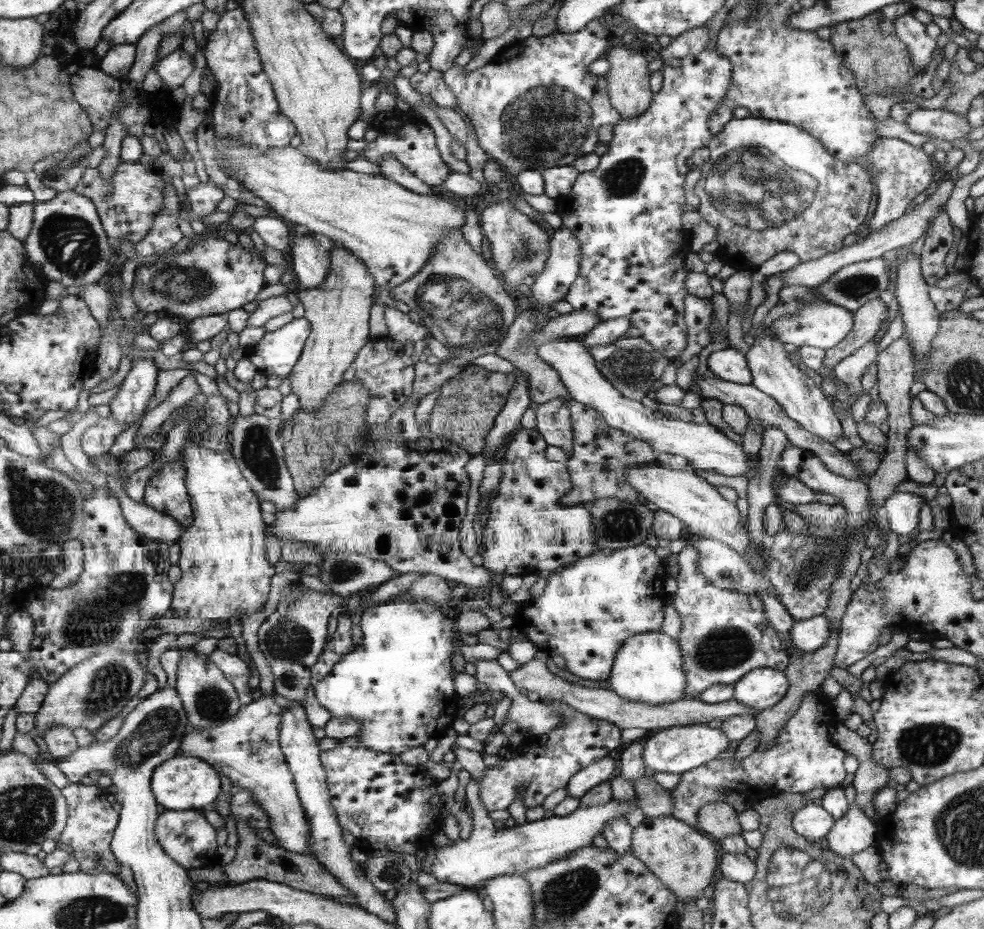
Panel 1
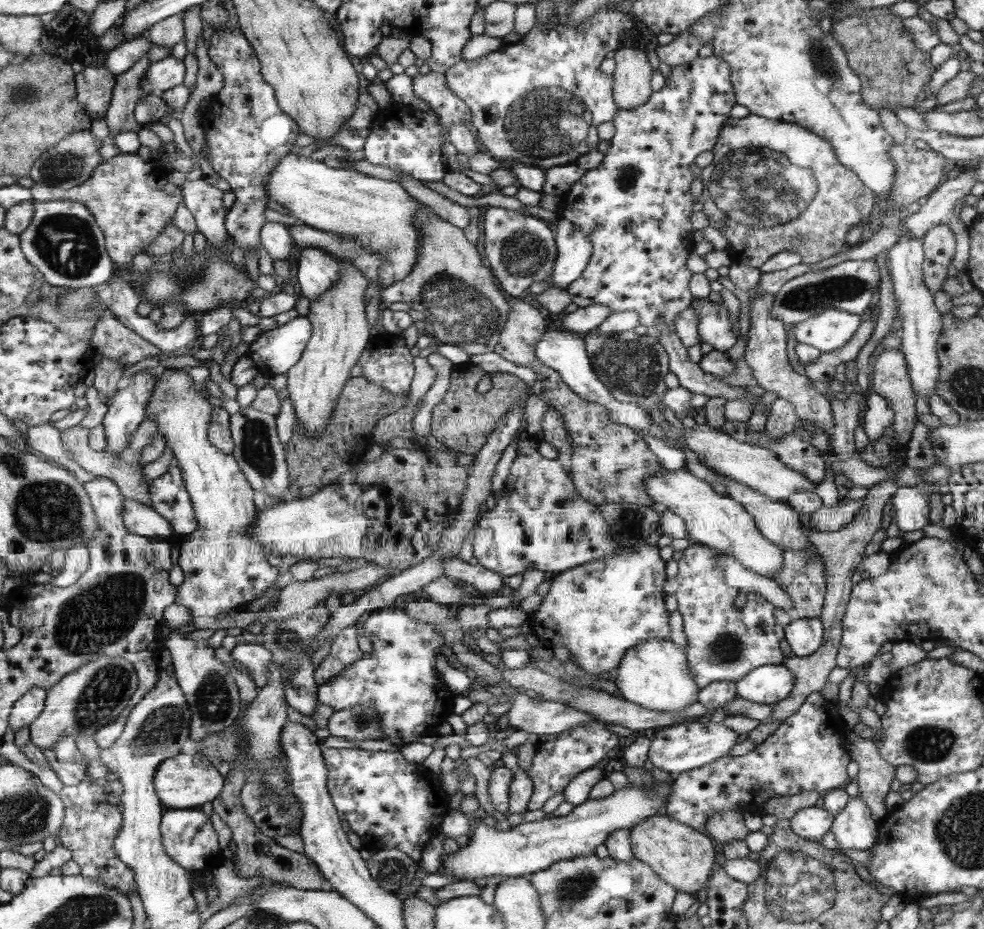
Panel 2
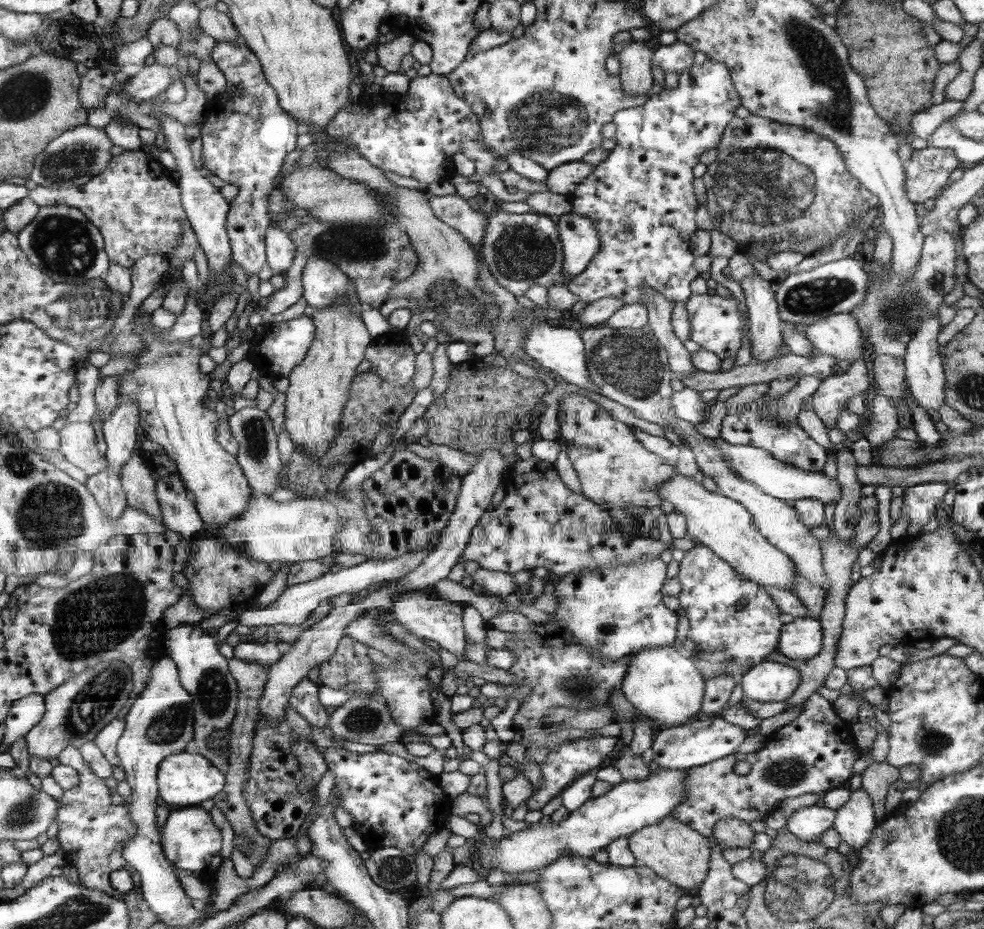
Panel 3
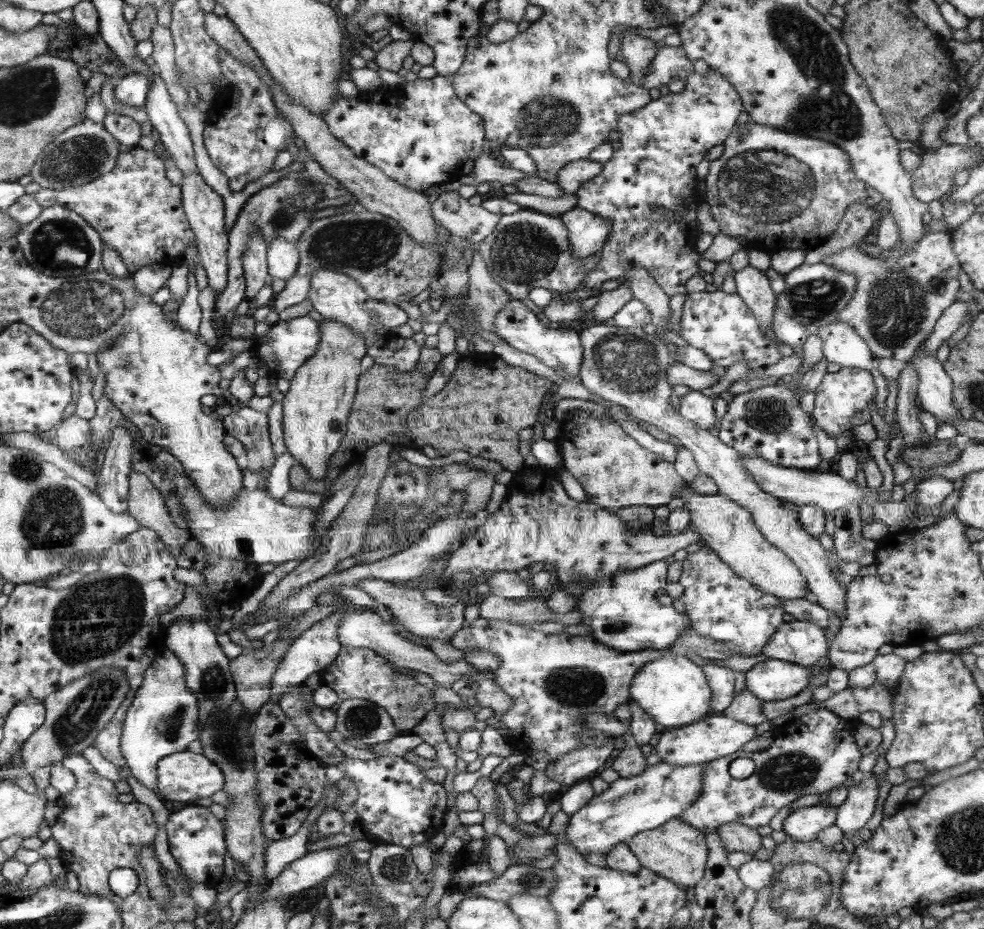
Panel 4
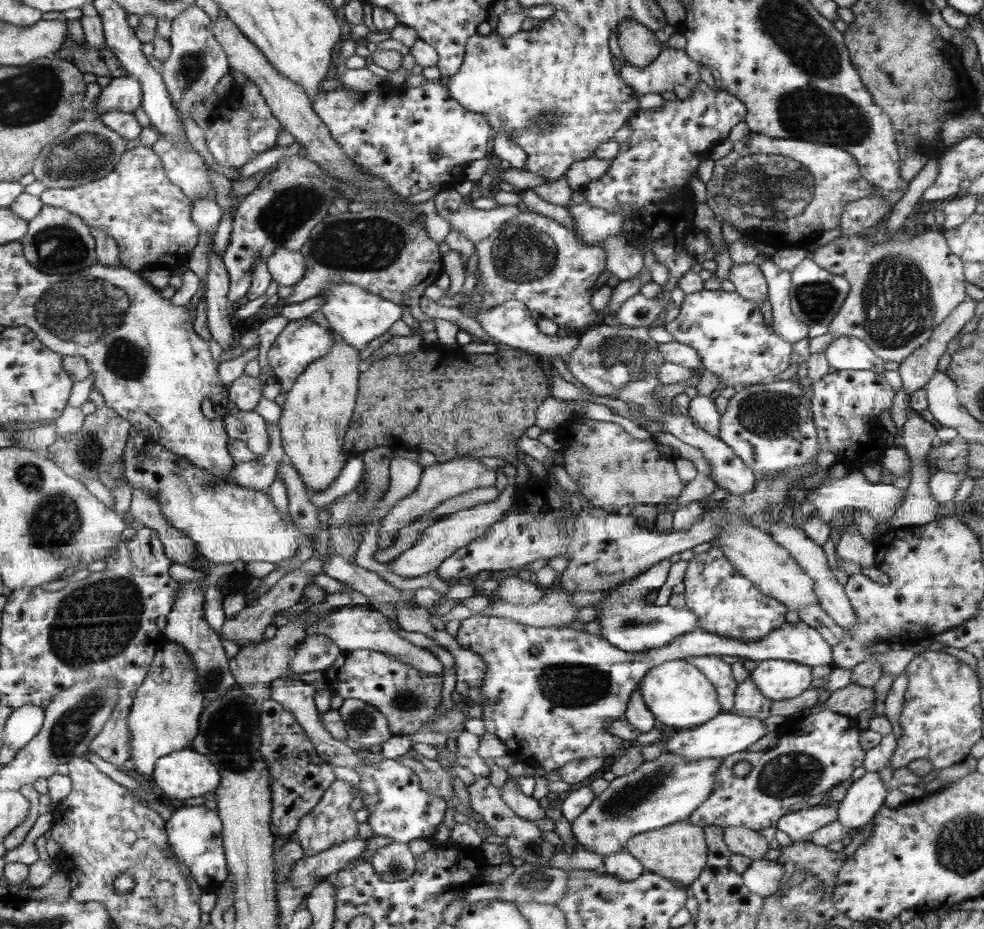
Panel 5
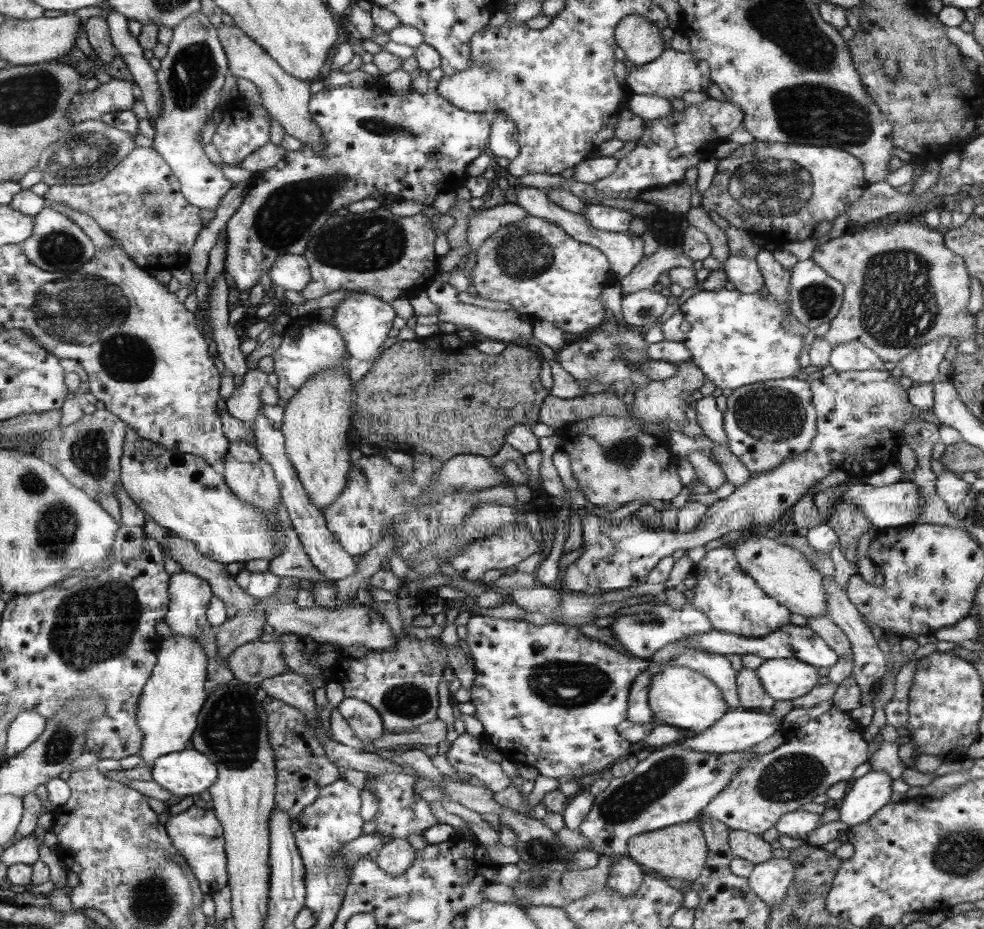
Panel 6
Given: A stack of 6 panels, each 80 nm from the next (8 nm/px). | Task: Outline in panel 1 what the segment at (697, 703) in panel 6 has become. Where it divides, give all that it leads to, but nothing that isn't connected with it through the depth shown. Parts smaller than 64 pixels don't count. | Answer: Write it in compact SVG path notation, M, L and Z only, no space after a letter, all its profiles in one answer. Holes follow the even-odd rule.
M641 632L625 640L611 674L610 688L630 702L668 704L685 698L687 676L683 672L683 652L677 641L663 632Z

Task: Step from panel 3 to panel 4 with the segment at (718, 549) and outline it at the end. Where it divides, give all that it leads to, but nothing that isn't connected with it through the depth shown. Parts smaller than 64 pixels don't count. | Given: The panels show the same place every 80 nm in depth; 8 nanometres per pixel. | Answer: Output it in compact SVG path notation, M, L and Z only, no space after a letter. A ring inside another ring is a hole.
M688 483L686 487L682 487L678 497L685 500L682 508L688 509L691 514L690 529L701 536L703 546L714 549L737 576L748 580L756 589L781 600L807 598L809 590L800 569L787 554L766 540L748 509L742 508L737 501L718 494L692 494L688 487Z

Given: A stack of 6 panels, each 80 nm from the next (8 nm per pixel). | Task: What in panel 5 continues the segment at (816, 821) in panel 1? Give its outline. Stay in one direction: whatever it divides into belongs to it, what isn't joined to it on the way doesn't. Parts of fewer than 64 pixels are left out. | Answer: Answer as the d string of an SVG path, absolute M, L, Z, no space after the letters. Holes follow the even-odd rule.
M817 805L807 810L790 811L778 820L776 828L790 836L794 843L808 842L813 832L836 820L836 805Z

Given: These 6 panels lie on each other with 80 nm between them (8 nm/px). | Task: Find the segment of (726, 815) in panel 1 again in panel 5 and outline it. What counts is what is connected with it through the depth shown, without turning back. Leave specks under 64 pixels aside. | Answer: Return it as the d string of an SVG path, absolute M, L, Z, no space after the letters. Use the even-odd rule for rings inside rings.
M724 827L724 838L730 852L746 856L752 861L764 859L770 850L767 840L760 832L743 827Z

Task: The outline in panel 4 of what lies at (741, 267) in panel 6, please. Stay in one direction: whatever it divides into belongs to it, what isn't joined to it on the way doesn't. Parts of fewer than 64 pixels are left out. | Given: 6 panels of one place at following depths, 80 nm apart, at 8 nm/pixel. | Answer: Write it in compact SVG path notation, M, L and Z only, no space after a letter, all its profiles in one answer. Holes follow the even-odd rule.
M748 265L734 273L736 294L758 319L758 330L768 338L767 330L774 324L778 298L774 295L769 278L764 272Z

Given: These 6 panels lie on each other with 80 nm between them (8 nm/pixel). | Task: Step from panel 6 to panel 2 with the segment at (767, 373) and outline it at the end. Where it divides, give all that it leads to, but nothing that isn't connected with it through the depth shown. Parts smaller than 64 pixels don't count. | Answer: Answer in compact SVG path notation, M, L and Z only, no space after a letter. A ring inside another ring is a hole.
M700 299L694 304L698 315L698 337L700 343L712 345L716 351L728 353L738 342L736 330L726 306L718 306L708 299Z

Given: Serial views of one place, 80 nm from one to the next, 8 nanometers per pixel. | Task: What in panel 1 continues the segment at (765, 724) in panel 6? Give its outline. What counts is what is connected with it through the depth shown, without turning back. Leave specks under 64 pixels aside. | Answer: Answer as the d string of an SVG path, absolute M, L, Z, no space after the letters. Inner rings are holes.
M707 724L678 725L665 728L652 737L644 738L643 759L645 766L655 772L670 772L680 774L692 771L693 768L716 759L718 754L726 751L730 742L722 728L712 728Z

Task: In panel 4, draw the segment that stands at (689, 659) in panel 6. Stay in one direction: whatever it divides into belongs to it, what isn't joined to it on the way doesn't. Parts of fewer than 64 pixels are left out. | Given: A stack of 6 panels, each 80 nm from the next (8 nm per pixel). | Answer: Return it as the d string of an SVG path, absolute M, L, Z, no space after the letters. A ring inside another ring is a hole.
M708 662L701 666L709 679L713 691L713 714L723 713L733 702L734 698L734 672L729 667Z

